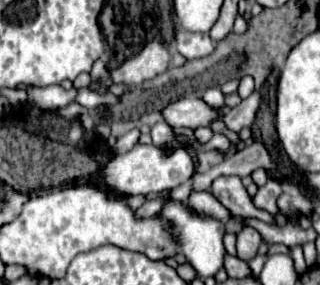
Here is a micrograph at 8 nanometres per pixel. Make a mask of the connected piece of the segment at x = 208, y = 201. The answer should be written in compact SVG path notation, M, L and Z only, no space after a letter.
M202 191L202 193L192 193L190 195L190 201L188 201L188 205L192 207L192 209L196 209L198 213L202 213L202 215L210 215L210 217L216 217L216 219L220 219L222 223L226 223L228 219L230 219L230 213L228 213L228 209L224 209L208 191Z

